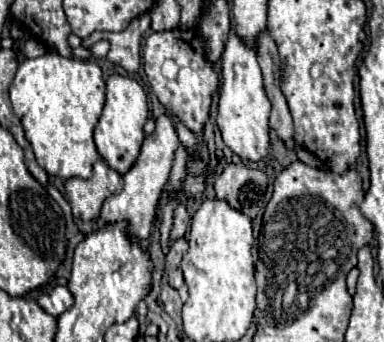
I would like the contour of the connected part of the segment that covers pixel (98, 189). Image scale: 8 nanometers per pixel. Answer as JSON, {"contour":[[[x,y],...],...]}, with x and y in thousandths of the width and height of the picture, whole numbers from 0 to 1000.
{"contour":[[[260,465],[245,477],[245,512],[234,523],[193,518],[172,529],[172,582],[198,640],[250,646],[266,594],[307,553],[318,553],[318,518]]]}

